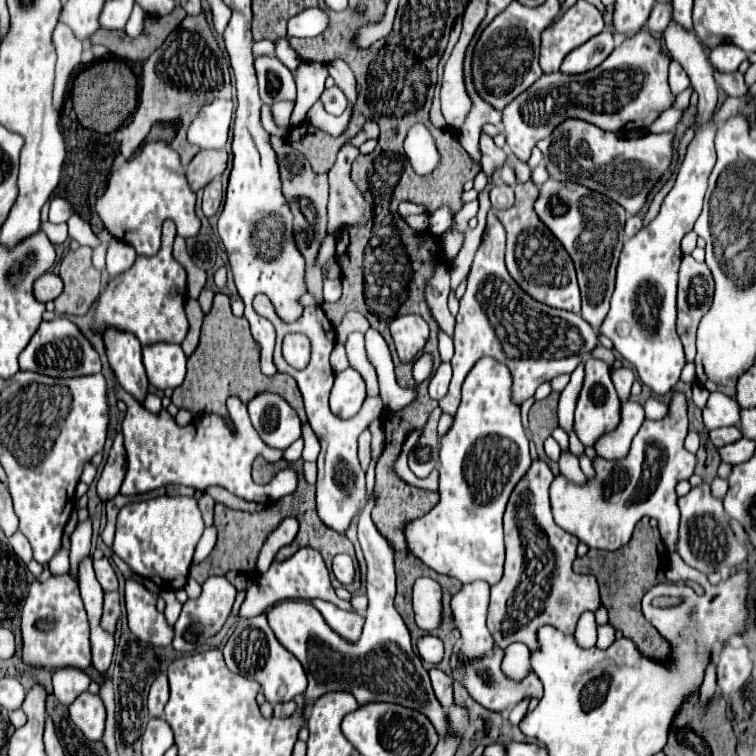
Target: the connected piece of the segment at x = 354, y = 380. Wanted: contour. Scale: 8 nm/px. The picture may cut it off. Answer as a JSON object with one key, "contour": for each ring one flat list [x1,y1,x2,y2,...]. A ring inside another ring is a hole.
{"contour":[[352,367,336,373,336,381,330,393,330,409,340,419,350,419,358,413,366,399,366,387,360,373]]}

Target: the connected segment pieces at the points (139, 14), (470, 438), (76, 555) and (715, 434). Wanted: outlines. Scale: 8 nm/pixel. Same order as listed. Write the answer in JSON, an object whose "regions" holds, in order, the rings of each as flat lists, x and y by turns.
{"regions":[[[134,5,134,11,132,11,132,15,130,15,130,19,128,19,128,25,126,25,126,33,128,33,130,37,138,37,138,35,142,33,146,15,148,15,148,13,142,11,142,7]],[[482,357,470,369,462,385,462,403,454,423,440,441,440,501,426,515,406,523,404,527,408,551,436,573,456,577,462,583,478,579,484,579,490,585,498,583,504,571,502,515,514,485,522,479,522,475,526,475,530,463,532,459,528,451,528,437,520,421,520,407,510,401,510,371,496,359]],[[90,521,80,523,70,537,70,575,74,575,74,579,78,579,80,561,90,555,90,537,92,537]],[[720,427,720,429,714,429,708,433,710,441,716,445,716,447,724,447,726,443,734,443,738,439,742,439,738,427]]]}

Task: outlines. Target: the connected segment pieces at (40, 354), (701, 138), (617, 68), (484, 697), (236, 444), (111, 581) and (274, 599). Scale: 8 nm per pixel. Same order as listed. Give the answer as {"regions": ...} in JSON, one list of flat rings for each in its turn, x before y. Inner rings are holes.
{"regions":[[[54,317,52,321,42,321,28,347,20,353,20,369,34,371,48,377,80,377,100,373,100,359,94,347,78,331,74,323,64,317]],[[674,19,664,31,664,41,666,47,670,49,672,59,680,61,680,65,684,67,684,71,692,81,692,89,698,93,696,123,700,125,700,129,688,147,676,183,672,191,664,197,658,215,646,227,642,227,632,239,624,243,610,311,600,327,600,333,614,343,614,349,634,365,640,381,646,387,650,387,654,395,660,397,676,387,680,371,686,363,682,343,676,335,676,281,678,281,678,267,682,261,680,241,686,233,692,231,702,211,708,175,716,163,714,135,718,129,718,125,712,123,718,85,714,81,712,63,708,55,702,51,704,47,700,45,700,41,692,31,686,31,682,25,674,23]],[[640,31,616,47,594,71,582,75,566,75,562,71,554,75,542,73,528,91,518,95,502,111,508,147,520,161,528,161,532,147,566,119,582,119,614,133,646,129,674,101,668,87,670,62,671,58,662,53,662,41]],[[494,647,494,651,490,655,466,665,464,669,456,669,454,667,452,677,468,689,468,693,474,697,474,701,478,701,482,707,486,707,490,711,504,711,506,707,516,705,518,701,522,701,528,695,532,695,536,699,542,697,542,683,538,681,538,677,534,673,530,673,524,681,514,683,514,681,506,679,506,675,500,671,500,661,502,661,502,649]],[[118,385,114,387,114,391,116,391,116,397,122,399,128,407,126,417,122,421,124,447,128,455,126,479,120,489,122,495,146,493,146,491,152,491,152,489,158,489,170,483,186,485,196,491,206,491,206,487,218,485,246,501,268,503,296,490,297,485,296,487,270,487,270,485,256,485,252,481,250,471,252,471,254,459,264,457,266,461,278,461,282,457,282,451,268,447,260,439,260,435,250,423,246,405,238,397,232,397,232,399,229,397,227,400,229,417,236,425,236,431,232,433,226,421,218,415,200,417,198,429,194,423,180,427,176,425,174,417,168,415,166,409,162,409,160,415,152,415,142,405,138,405,138,401,134,401,132,395,124,393]],[[100,559,94,561,94,571,96,571,96,579,102,585,102,591,116,591,118,589,118,581,116,581,116,573,110,565,108,559]],[[304,547,300,551,296,551,292,557,288,557,286,561,274,561,270,565,270,569,256,577,252,581,252,585,246,589,246,599,238,611,238,617,254,617,264,613,266,609,270,609,272,605,276,605,278,601,286,601,286,599,324,599,337,607,344,610,353,610,350,602,340,599,334,595,330,577,328,577,328,569,324,565,324,559,318,551]]]}

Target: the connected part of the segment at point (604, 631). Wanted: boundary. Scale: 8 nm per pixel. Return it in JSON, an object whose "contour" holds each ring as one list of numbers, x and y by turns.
{"contour":[[610,623,598,627,598,641,596,641,596,647,598,649,606,649,610,647,610,643,614,643,614,627]]}

